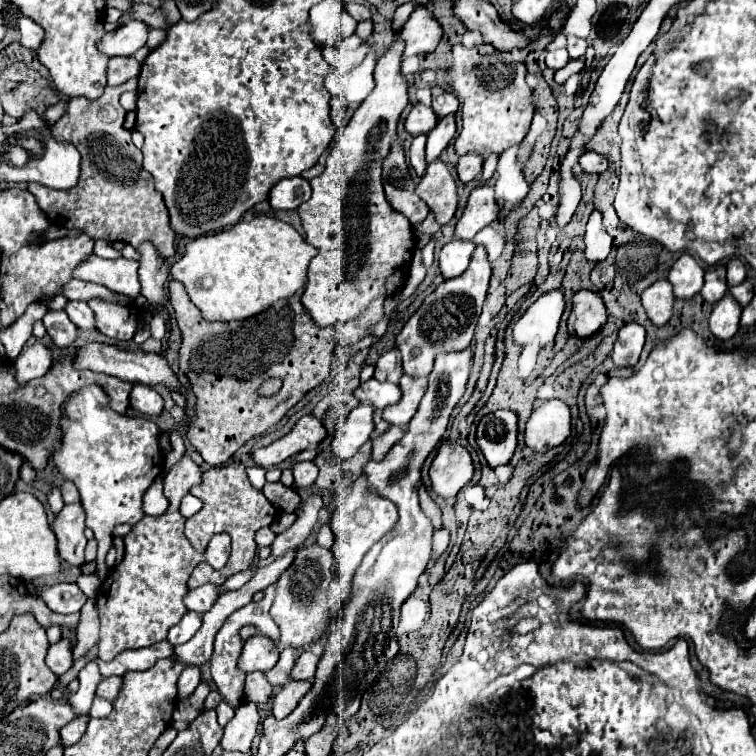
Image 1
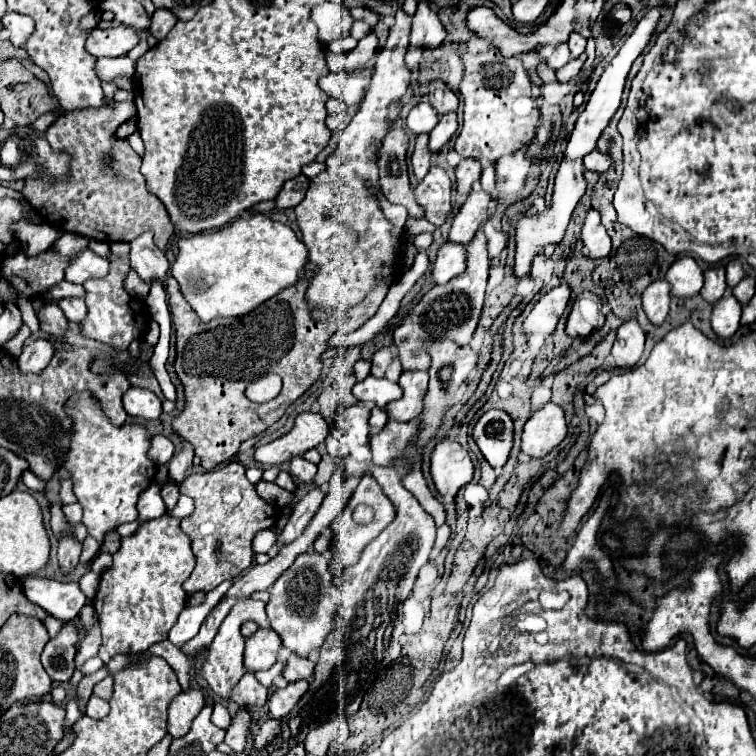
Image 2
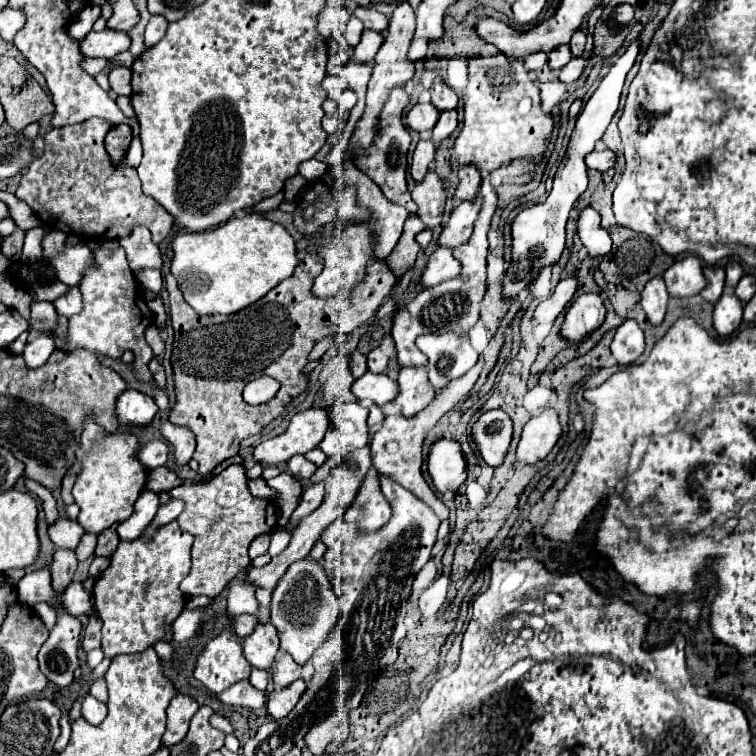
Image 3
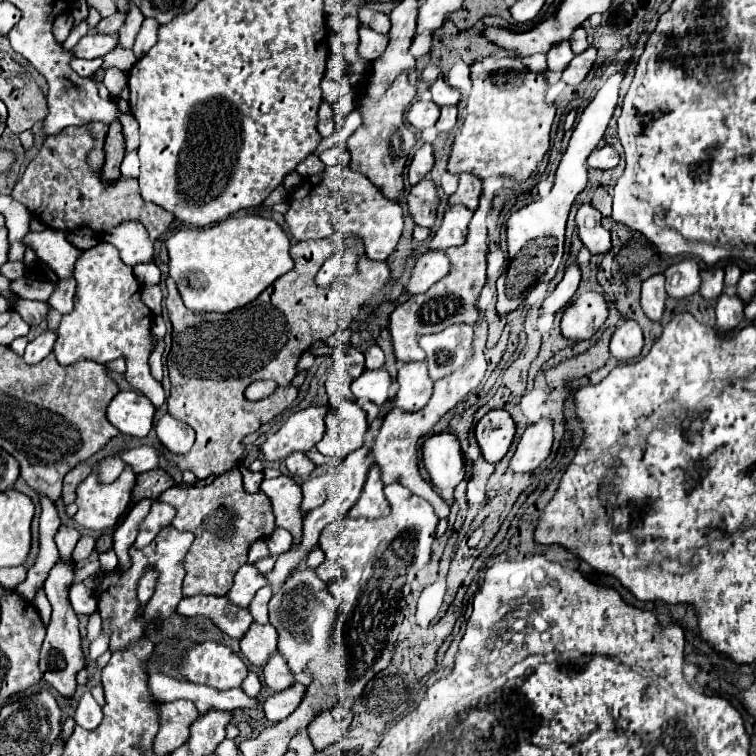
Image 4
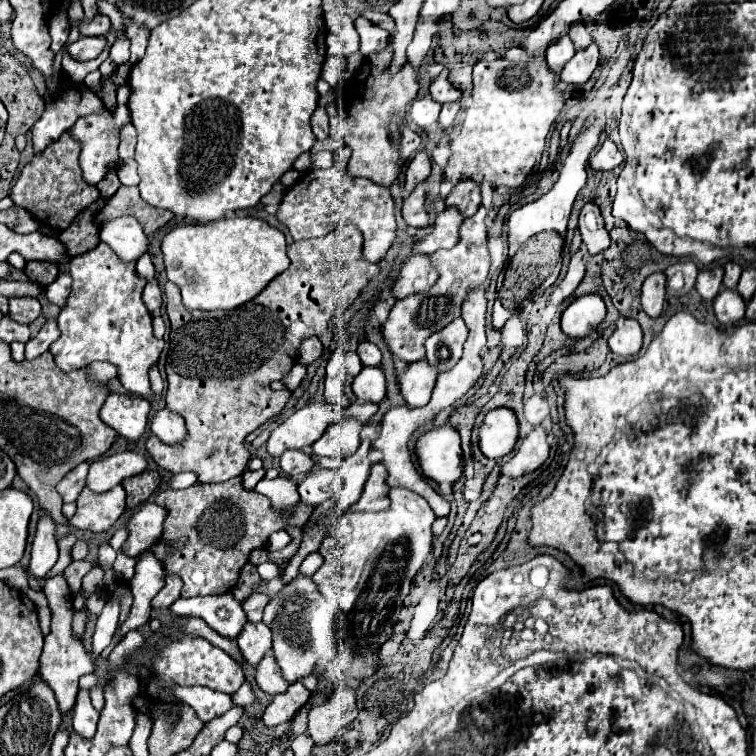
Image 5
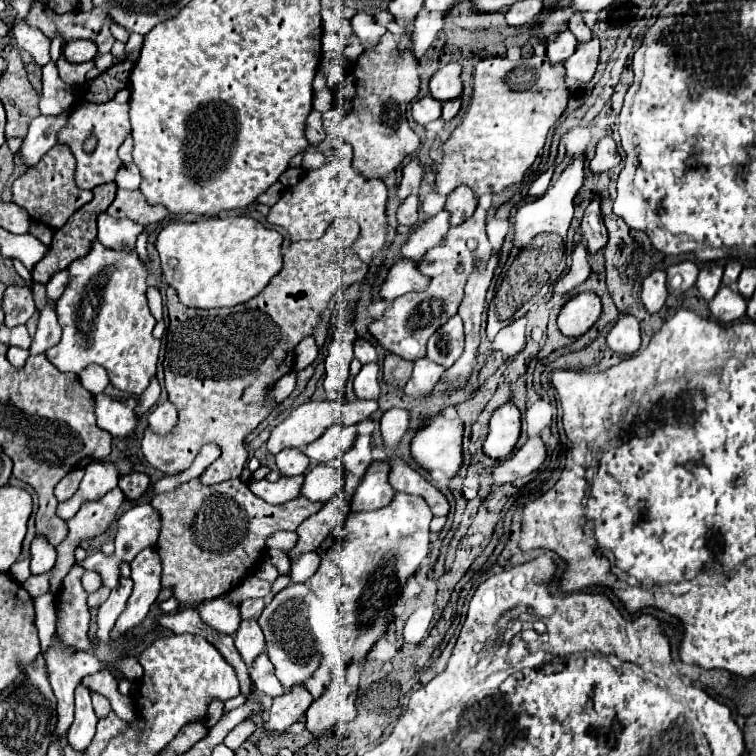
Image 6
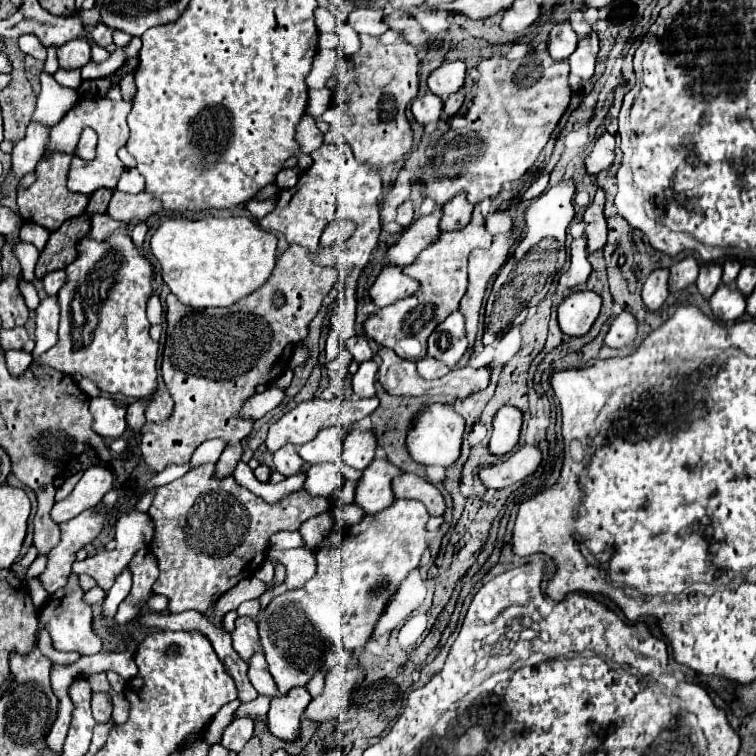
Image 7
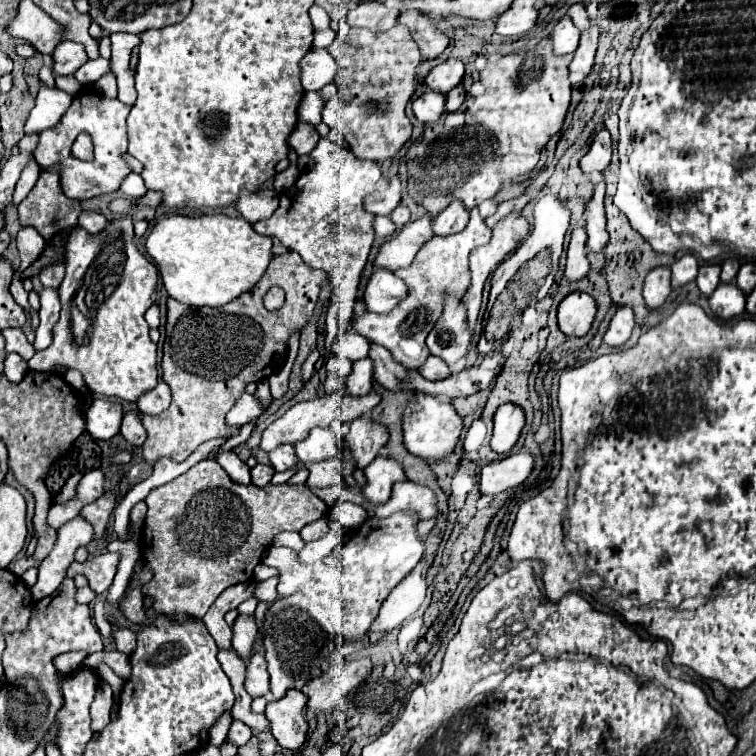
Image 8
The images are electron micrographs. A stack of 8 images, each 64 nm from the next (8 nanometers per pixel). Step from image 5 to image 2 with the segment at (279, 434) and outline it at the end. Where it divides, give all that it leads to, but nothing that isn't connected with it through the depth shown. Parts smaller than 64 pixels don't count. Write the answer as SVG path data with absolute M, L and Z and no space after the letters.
M304 412L296 416L294 428L282 438L260 446L254 452L254 460L262 466L278 466L294 456L302 456L306 450L316 448L328 436L328 424L316 412Z

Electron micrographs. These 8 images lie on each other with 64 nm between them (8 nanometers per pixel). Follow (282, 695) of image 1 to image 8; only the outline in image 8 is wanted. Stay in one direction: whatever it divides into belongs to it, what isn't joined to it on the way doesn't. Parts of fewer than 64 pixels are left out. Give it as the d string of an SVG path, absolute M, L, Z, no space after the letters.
M290 690L284 698L268 702L266 718L270 720L270 732L282 744L282 748L298 750L306 738L308 724L304 720L308 696L302 690Z

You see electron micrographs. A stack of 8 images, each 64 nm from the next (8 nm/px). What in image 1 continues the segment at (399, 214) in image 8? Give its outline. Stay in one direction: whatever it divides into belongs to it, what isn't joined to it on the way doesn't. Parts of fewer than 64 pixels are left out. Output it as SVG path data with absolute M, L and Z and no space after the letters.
M442 160L428 164L418 184L418 196L430 206L438 224L452 220L458 208L458 184Z

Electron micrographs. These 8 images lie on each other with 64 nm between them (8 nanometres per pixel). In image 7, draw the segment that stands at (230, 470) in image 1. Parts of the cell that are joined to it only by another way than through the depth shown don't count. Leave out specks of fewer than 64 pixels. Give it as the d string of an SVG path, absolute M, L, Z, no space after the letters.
M204 464L196 470L190 470L186 476L158 488L148 510L156 524L156 534L148 544L148 550L156 554L160 566L160 576L154 584L154 592L170 600L168 612L172 614L184 610L198 610L200 614L206 614L212 602L216 602L224 592L234 588L240 580L250 578L258 570L258 564L262 564L266 558L268 540L272 534L280 530L298 530L302 522L322 514L328 508L330 502L326 498L312 498L304 490L276 504L268 504L262 498L254 496L250 490L242 488L232 476L214 478L214 464Z

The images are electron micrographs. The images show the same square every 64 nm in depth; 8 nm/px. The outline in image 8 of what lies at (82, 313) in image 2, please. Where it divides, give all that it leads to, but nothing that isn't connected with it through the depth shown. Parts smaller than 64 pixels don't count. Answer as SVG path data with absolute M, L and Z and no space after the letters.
M54 264L40 272L40 280L44 288L54 288L54 290L62 284L62 276L64 276L64 264Z

